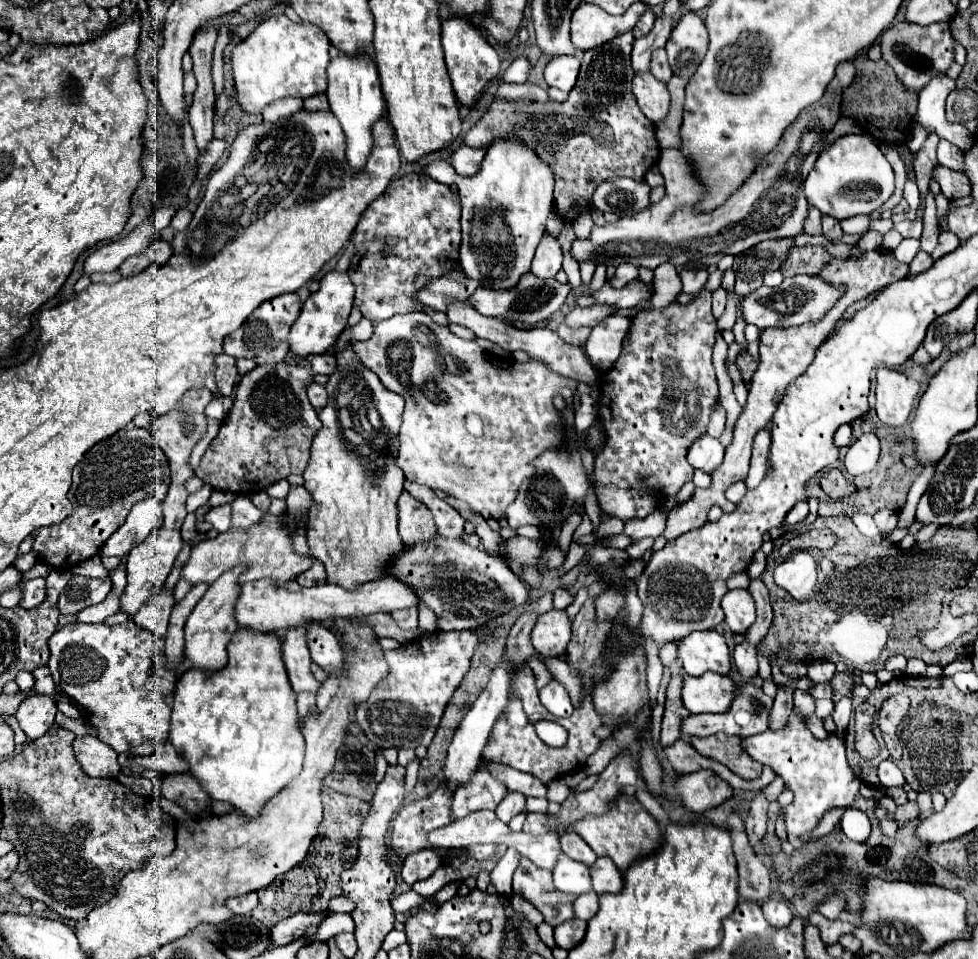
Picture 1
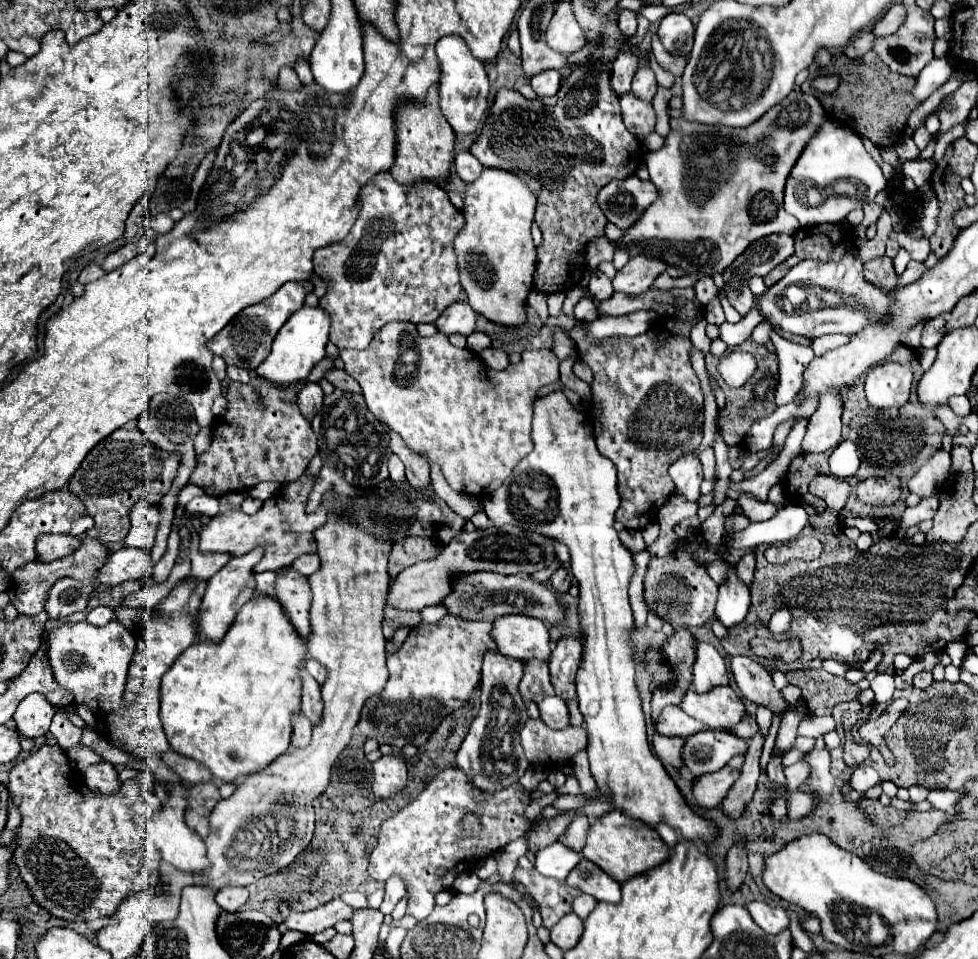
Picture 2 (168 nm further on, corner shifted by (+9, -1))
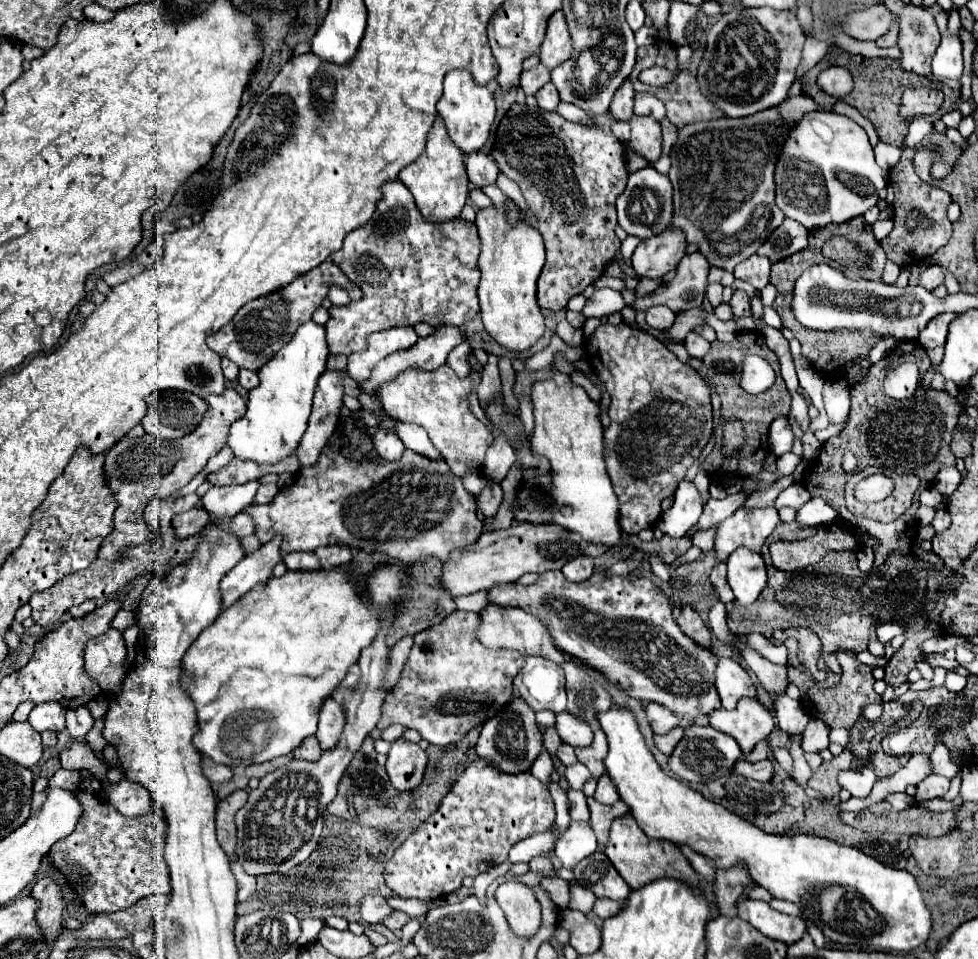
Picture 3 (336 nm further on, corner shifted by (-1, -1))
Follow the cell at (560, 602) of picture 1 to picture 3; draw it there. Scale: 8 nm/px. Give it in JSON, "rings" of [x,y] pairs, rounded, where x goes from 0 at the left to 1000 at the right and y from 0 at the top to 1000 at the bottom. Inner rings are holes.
{"rings":[[[592,580],[576,590],[576,601],[584,607],[598,607],[606,599],[606,582]]]}

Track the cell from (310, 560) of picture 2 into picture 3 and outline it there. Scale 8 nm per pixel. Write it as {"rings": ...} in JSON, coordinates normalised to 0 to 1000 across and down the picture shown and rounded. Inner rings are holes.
{"rings":[[[334,569],[330,574],[322,574],[326,586],[330,592],[345,592],[345,590],[355,590],[359,586],[359,574],[355,569]]]}

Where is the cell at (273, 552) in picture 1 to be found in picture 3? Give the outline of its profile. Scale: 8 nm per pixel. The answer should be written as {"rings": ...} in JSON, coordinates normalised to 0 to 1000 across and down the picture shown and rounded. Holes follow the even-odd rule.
{"rings":[[[347,459],[343,463],[334,463],[332,469],[328,469],[324,482],[312,486],[306,492],[304,501],[298,507],[289,509],[277,526],[259,526],[251,532],[259,540],[261,559],[267,567],[275,565],[281,557],[289,557],[291,563],[287,567],[287,578],[312,574],[320,576],[328,569],[340,569],[343,565],[351,565],[377,578],[394,576],[408,586],[428,586],[428,582],[437,582],[437,578],[447,580],[453,586],[453,582],[457,582],[457,578],[465,569],[484,565],[494,555],[492,544],[486,536],[486,519],[473,509],[469,498],[461,494],[455,480],[443,482],[430,473],[414,469],[408,482],[392,480],[388,486],[379,486],[377,482],[355,480],[347,473],[347,465]]]}

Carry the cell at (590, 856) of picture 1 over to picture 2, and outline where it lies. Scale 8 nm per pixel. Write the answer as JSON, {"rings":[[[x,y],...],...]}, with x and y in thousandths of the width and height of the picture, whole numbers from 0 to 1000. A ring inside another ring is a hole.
{"rings":[[[586,853],[582,865],[578,865],[578,870],[572,874],[572,878],[586,884],[586,886],[596,886],[600,865],[602,865],[602,855],[600,853]]]}

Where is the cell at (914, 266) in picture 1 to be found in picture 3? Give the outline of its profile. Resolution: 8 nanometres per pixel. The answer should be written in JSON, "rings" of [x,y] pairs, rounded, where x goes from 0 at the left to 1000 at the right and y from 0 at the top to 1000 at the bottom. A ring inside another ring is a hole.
{"rings":[[[950,277],[946,284],[942,284],[940,298],[948,300],[948,302],[954,302],[960,296],[964,296],[964,282],[960,277]]]}

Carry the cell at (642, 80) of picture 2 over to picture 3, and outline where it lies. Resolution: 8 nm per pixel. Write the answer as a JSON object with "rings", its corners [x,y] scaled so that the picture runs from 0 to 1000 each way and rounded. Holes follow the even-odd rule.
{"rings":[[[651,96],[649,98],[649,113],[647,113],[649,119],[657,119],[657,121],[666,121],[666,123],[672,123],[672,125],[678,125],[680,123],[680,108],[670,102],[668,98],[664,96]]]}

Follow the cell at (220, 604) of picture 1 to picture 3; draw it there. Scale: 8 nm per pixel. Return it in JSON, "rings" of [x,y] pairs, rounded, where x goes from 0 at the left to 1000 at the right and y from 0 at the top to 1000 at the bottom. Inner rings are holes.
{"rings":[[[279,561],[263,576],[253,578],[228,605],[226,605],[226,636],[240,632],[255,615],[271,609],[283,586],[287,586],[287,561]]]}

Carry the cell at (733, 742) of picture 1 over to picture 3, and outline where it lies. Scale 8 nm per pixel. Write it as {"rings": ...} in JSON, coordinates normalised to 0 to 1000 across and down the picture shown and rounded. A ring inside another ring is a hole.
{"rings":[[[780,772],[780,774],[776,774],[770,782],[768,782],[768,786],[766,788],[762,788],[762,792],[764,795],[776,795],[776,792],[782,792],[784,790],[784,774]]]}

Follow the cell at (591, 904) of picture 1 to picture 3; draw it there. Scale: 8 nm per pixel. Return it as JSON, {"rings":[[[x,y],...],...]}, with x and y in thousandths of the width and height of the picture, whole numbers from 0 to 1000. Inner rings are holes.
{"rings":[[[610,936],[608,945],[606,945],[606,951],[612,957],[623,957],[623,955],[631,953],[635,945],[637,945],[637,941],[629,941],[629,938],[623,938],[623,936]]]}

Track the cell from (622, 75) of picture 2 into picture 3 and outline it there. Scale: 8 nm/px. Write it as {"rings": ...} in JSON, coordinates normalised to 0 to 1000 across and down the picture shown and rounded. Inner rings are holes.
{"rings":[[[639,81],[639,86],[631,92],[629,96],[629,102],[625,106],[625,117],[629,119],[631,125],[643,125],[645,119],[647,119],[647,100],[649,100],[649,94],[647,94],[647,86],[645,81]]]}

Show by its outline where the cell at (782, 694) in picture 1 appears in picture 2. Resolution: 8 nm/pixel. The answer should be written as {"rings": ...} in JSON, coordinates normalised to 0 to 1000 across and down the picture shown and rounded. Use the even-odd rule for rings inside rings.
{"rings":[[[774,765],[772,770],[766,772],[766,782],[762,786],[762,797],[758,801],[756,813],[749,818],[743,832],[737,836],[737,843],[745,853],[756,853],[760,849],[764,836],[768,834],[770,826],[772,826],[772,820],[776,813],[778,780],[780,780],[780,767]]]}

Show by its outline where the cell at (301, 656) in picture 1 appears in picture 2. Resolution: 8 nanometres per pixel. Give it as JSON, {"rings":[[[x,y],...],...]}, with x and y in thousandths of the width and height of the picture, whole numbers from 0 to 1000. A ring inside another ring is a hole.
{"rings":[[[308,697],[308,705],[310,705],[310,728],[308,728],[310,732],[308,732],[308,742],[322,757],[328,751],[328,740],[330,740],[328,715],[324,713],[324,709],[312,697]]]}

